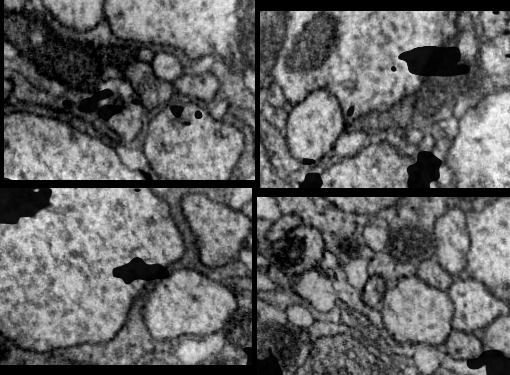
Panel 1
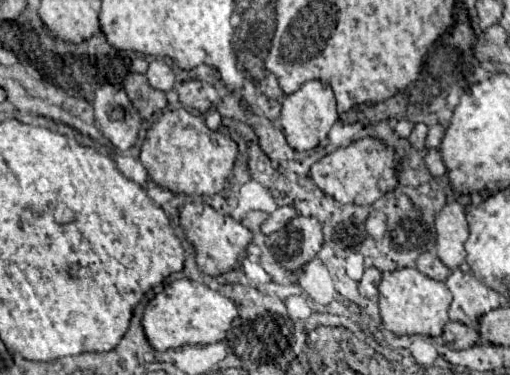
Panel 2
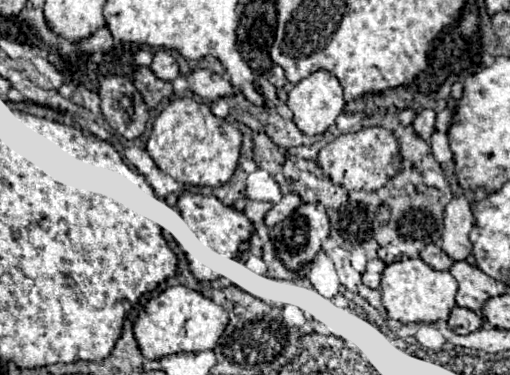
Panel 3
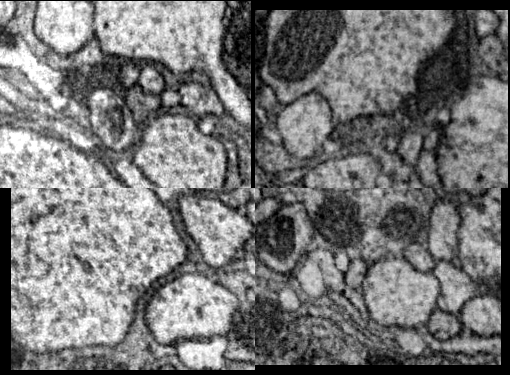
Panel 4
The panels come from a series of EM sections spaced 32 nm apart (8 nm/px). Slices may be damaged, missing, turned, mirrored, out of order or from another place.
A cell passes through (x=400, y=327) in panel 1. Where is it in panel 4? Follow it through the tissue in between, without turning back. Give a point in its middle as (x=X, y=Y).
(x=395, y=294)

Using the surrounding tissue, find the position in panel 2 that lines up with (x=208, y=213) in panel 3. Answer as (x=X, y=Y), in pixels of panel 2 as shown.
(x=203, y=220)

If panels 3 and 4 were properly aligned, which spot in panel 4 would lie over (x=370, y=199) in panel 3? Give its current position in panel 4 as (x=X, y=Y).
(x=354, y=201)

